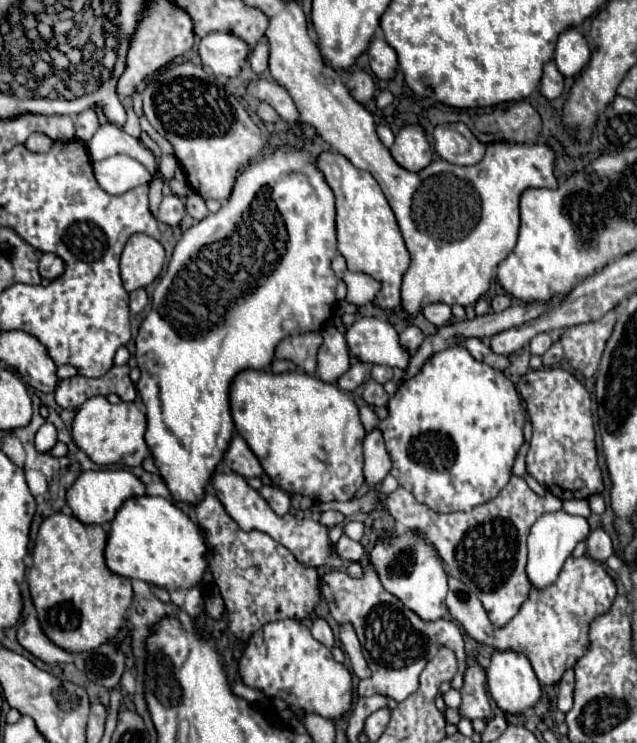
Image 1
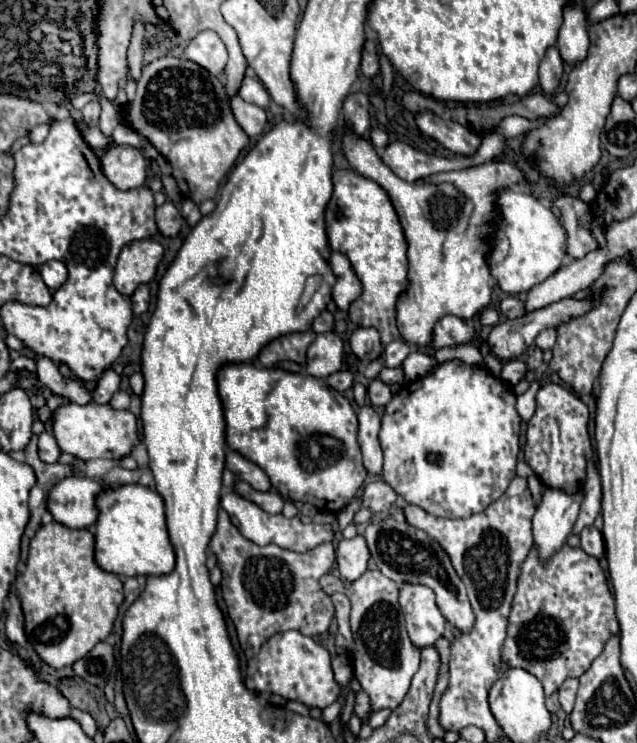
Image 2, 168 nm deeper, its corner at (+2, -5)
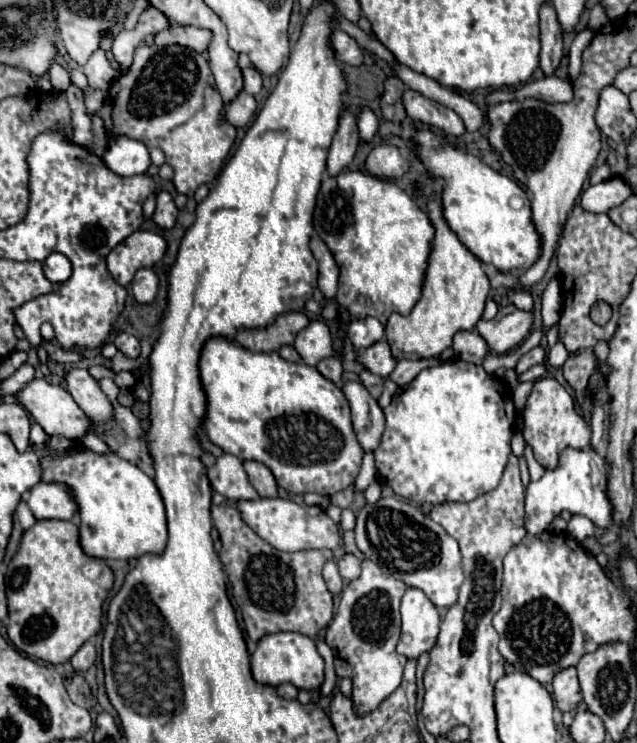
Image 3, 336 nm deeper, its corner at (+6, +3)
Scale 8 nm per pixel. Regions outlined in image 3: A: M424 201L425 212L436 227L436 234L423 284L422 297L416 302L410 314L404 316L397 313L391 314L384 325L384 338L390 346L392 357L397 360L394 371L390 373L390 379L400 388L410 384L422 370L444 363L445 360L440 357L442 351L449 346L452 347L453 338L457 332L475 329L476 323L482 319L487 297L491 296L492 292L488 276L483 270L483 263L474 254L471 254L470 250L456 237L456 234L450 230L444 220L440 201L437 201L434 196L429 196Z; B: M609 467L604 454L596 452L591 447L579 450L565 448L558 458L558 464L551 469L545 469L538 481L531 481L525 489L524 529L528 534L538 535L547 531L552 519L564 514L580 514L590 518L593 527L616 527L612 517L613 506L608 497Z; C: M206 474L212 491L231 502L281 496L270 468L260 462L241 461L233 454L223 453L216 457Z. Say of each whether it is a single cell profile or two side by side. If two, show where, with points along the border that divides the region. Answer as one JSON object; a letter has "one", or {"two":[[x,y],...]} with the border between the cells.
{"A":{"two":[[439,357],[402,358],[397,361]]},"B":"one","C":{"two":[[243,461],[242,467],[247,480],[258,497]]}}

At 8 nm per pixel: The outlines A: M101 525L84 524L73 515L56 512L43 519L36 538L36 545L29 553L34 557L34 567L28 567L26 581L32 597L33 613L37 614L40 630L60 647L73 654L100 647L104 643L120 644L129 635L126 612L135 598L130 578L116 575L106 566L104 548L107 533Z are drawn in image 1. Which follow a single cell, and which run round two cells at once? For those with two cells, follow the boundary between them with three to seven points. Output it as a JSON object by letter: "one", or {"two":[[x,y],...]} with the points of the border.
{"A":"one"}

